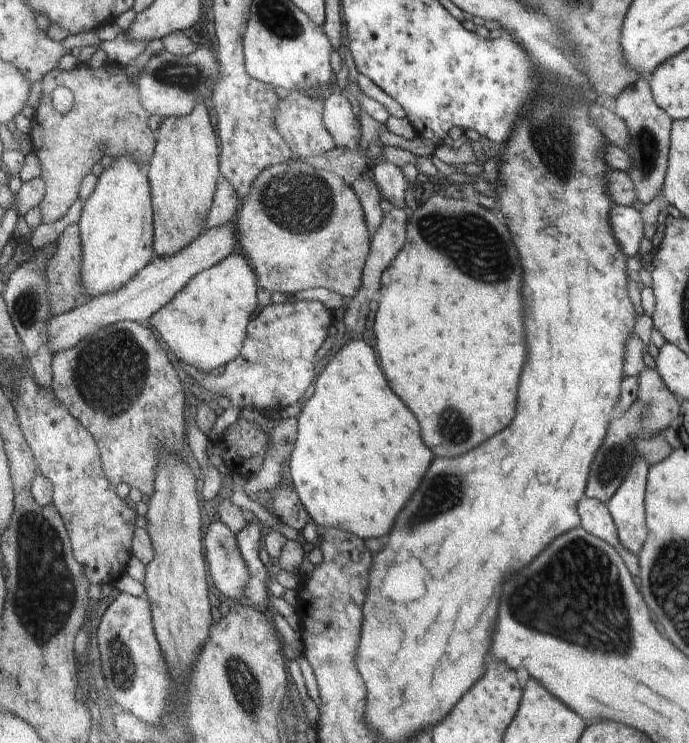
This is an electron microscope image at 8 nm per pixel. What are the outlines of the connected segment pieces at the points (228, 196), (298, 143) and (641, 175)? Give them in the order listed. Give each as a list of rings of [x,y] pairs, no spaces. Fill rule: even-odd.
[[[223,176],[218,179],[218,190],[214,198],[214,205],[211,207],[209,218],[203,233],[211,228],[230,224],[235,221],[239,212],[241,201],[237,196],[235,186],[231,186],[231,182],[227,182],[227,178]]]
[[[290,91],[288,97],[279,102],[279,108],[277,108],[279,114],[275,118],[275,126],[277,126],[279,134],[283,136],[283,140],[294,151],[296,158],[306,160],[309,156],[327,154],[327,152],[337,148],[335,138],[331,136],[331,132],[325,126],[323,110],[325,110],[325,103],[321,100],[315,100],[315,92]]]
[[[637,79],[615,97],[613,114],[625,124],[629,136],[627,148],[624,150],[629,158],[627,176],[633,184],[637,200],[647,204],[657,196],[664,181],[672,120],[655,104],[649,85],[644,79]]]

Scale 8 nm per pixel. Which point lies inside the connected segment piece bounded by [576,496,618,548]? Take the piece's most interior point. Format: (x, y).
(594, 517)

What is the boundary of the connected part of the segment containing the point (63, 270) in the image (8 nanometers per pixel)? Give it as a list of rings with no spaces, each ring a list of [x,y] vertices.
[[[69,224],[54,239],[56,243],[55,254],[52,256],[49,270],[47,270],[47,284],[49,284],[49,300],[51,300],[51,313],[62,315],[71,312],[85,302],[85,286],[81,278],[81,264],[83,264],[83,242],[81,242],[81,228],[79,224]]]

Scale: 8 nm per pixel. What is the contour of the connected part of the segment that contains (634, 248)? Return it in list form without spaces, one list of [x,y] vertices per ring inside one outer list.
[[[613,203],[609,210],[609,224],[615,236],[615,242],[625,256],[634,256],[638,252],[639,242],[644,237],[640,212],[633,207],[624,207]]]

